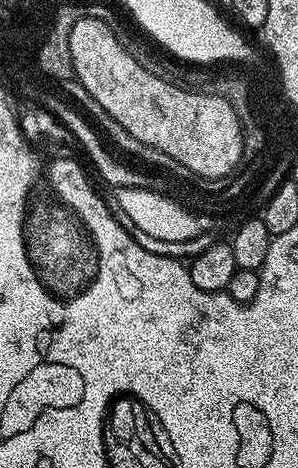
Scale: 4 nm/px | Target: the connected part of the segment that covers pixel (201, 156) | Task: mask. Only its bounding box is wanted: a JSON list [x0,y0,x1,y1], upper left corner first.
[71,17,243,176]

